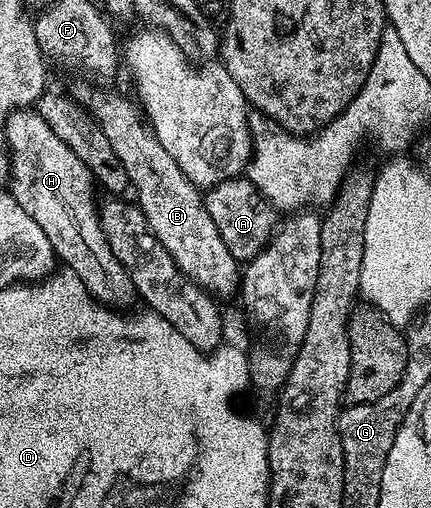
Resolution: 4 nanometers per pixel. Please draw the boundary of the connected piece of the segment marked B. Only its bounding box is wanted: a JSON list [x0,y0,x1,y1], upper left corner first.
[90,92,240,298]

